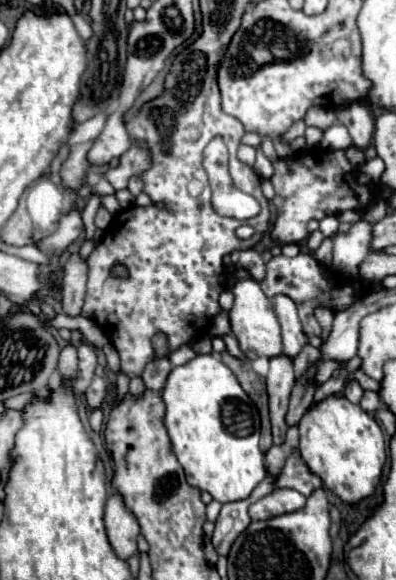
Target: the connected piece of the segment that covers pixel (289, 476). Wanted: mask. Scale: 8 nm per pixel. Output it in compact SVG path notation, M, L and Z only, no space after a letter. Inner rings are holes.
M294 449L292 452L297 453L292 453L288 456L277 480L277 486L295 489L305 495L305 497L308 497L315 489L323 487L322 480L310 472L298 449Z

